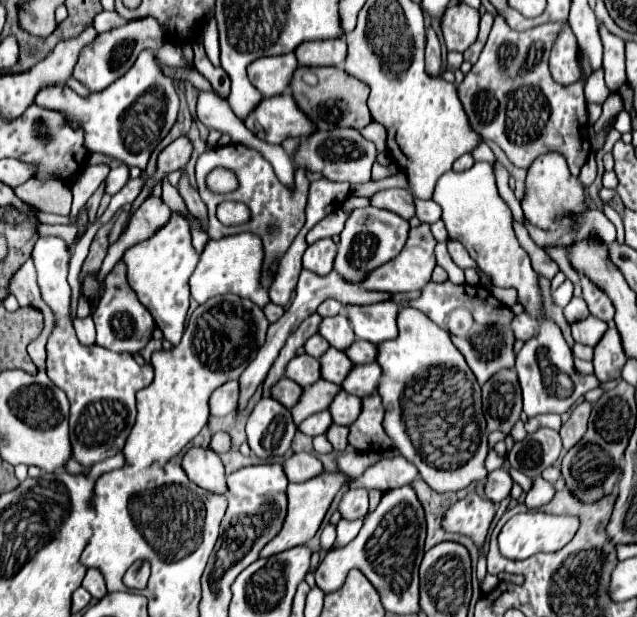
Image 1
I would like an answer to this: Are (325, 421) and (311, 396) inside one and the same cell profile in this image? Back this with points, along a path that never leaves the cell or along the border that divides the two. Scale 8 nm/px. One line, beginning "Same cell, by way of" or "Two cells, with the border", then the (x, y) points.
Two cells, with the border (297, 426), (301, 422), (304, 422), (304, 419), (307, 419), (308, 417), (311, 417), (312, 415), (319, 413), (320, 411), (328, 410)

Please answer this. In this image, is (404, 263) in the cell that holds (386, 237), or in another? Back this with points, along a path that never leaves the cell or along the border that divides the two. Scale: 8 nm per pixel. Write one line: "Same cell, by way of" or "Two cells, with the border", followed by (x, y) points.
Two cells, with the border (398, 255), (400, 254), (402, 247), (405, 247), (404, 243)

